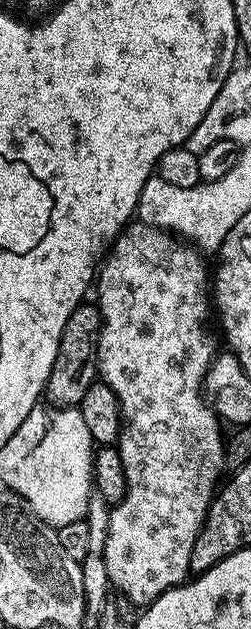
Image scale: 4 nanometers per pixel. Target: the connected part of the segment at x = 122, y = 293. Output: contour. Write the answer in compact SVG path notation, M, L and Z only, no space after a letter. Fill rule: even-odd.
M135 220L115 239L97 271L97 290L99 286L97 305L103 317L103 327L99 333L97 361L102 381L107 382L109 388L113 388L119 401L122 437L117 443L117 449L121 456L121 464L125 464L125 480L127 481L127 495L120 502L111 506L109 532L105 540L103 559L105 568L109 568L109 580L112 587L118 593L125 595L136 608L150 606L151 601L164 594L166 590L182 586L184 582L188 581L195 537L198 536L203 521L207 519L207 510L211 507L211 499L217 493L217 487L221 482L219 473L224 473L225 470L225 433L223 434L222 430L224 427L221 425L219 415L209 405L203 393L203 378L206 376L208 368L211 367L212 360L215 359L217 347L215 347L215 338L211 335L211 326L207 323L207 313L212 313L213 306L209 301L209 266L207 270L202 257L204 258L204 255L196 247L184 244L176 235L160 230L157 226L148 226L145 222Z

